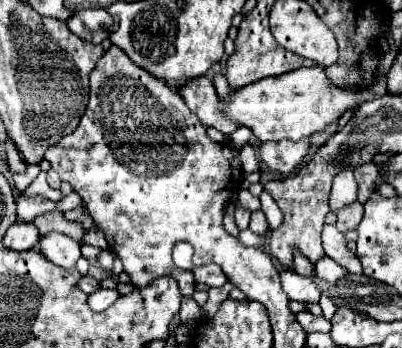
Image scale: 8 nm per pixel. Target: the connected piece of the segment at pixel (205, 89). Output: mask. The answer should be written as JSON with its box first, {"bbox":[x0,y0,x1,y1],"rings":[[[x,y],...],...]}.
{"bbox":[176,77,236,135],"rings":[[[196,77],[194,81],[186,81],[186,85],[182,85],[182,89],[176,91],[182,93],[182,99],[190,107],[190,111],[202,121],[204,127],[214,127],[224,135],[236,131],[236,125],[218,111],[220,99],[216,95],[216,89],[212,87],[212,81],[208,81],[208,77]]]}

